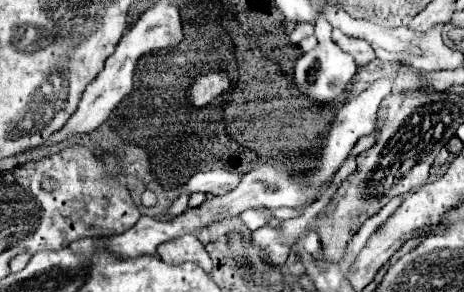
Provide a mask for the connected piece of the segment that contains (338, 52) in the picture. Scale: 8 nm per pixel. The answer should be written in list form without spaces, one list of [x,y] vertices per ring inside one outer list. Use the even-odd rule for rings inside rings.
[[[323,18],[317,20],[315,36],[317,36],[319,44],[317,44],[317,48],[313,48],[311,52],[303,54],[297,60],[295,72],[293,72],[293,82],[301,90],[301,94],[305,98],[309,98],[313,102],[321,102],[321,104],[329,104],[329,102],[337,100],[345,92],[349,80],[353,78],[353,74],[357,70],[353,58],[347,52],[343,52],[341,48],[337,48],[337,44],[331,40],[331,30],[333,28]]]

